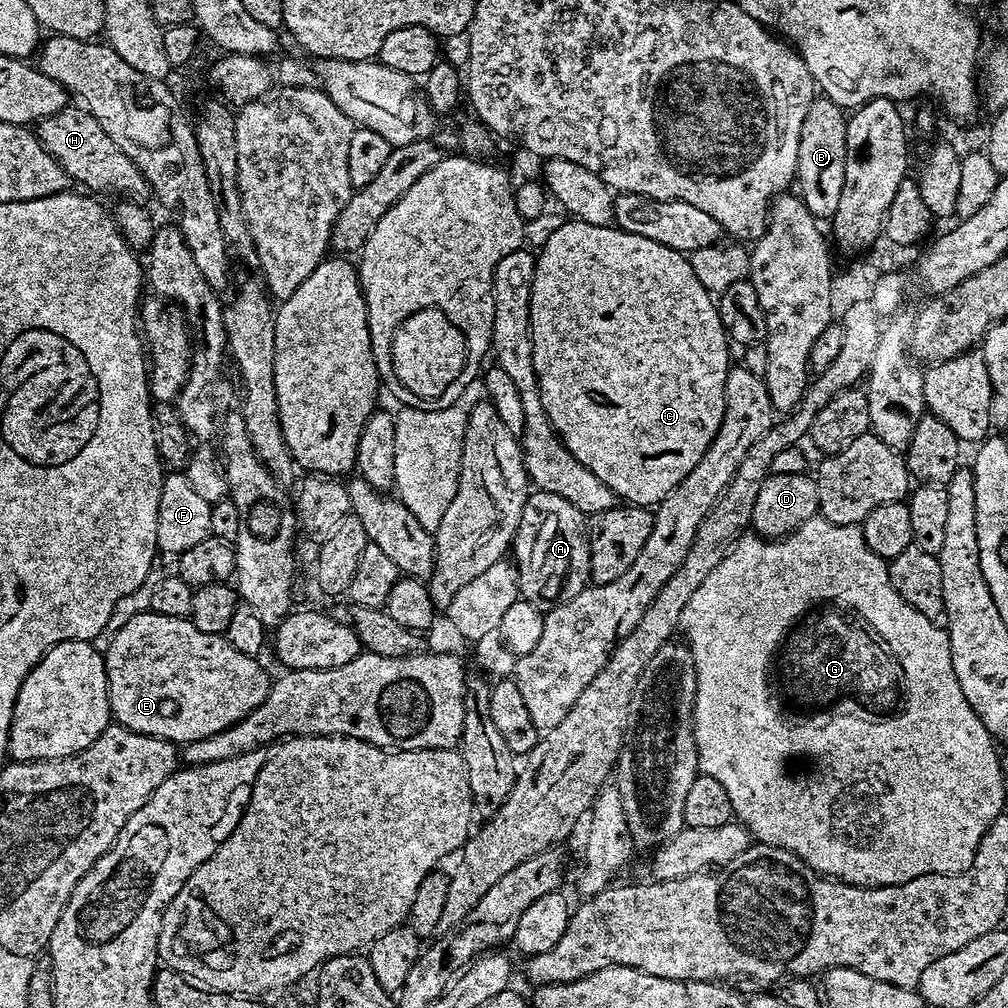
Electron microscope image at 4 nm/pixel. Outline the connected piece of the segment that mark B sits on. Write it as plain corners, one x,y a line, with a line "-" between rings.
827,98
812,101
810,110
802,122
802,138
798,142
798,166
796,180
798,195
810,214
817,218
830,218
838,210
842,198
842,186
846,178
846,126
845,109

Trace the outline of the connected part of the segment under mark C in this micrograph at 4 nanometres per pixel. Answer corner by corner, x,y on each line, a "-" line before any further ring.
575,218
565,221
538,248
530,292
534,370
540,383
542,406
570,454
578,458
578,462
582,462
590,474
602,478
602,482
614,490
617,498
630,504
655,506
666,498
666,494
670,494
670,490
674,490
674,486
682,482
682,478
686,478
686,474
690,474
690,470
694,470
694,466
698,466
702,454
706,454
710,442
714,442
718,426
722,426
722,414
726,406
726,378
730,367
730,341
720,321
720,309
713,293
702,286
702,282
698,282
698,274
694,274
691,259
685,253
675,252
670,250
670,246
650,242
650,238
630,234
615,226
594,226

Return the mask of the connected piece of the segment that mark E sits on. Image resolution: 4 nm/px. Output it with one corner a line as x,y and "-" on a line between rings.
151,610
143,611
138,613
137,616
130,617
113,634
112,641
109,642
108,648
106,647
104,652
104,665
108,675
108,701
112,707
112,720
115,723
134,730
138,734
146,734
159,740
170,740
177,746
183,746
194,742
198,738
210,738
210,734
218,734
230,726
234,726
236,722
246,718
266,698
270,687
270,676
264,673
263,666
259,664
261,661
257,657
247,656
238,650
234,650
234,646
230,646
230,642
223,635
215,636
198,630
198,626
194,626
191,619
166,618

